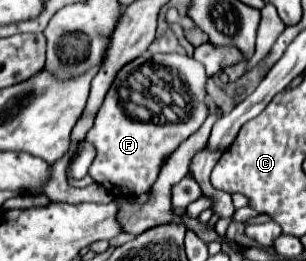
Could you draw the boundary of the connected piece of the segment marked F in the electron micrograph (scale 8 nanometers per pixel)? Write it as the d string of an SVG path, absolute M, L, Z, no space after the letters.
M143 54L135 58L135 62L129 62L119 70L115 76L115 82L111 84L111 90L107 92L107 98L103 100L101 110L95 114L95 122L91 130L87 132L85 140L91 142L97 150L97 156L89 168L91 178L101 184L107 192L113 196L133 196L141 194L147 188L151 188L151 182L159 176L161 166L165 164L163 158L169 158L177 146L187 140L207 118L209 108L207 108L207 74L203 70L203 64L195 62L191 56L183 54Z

